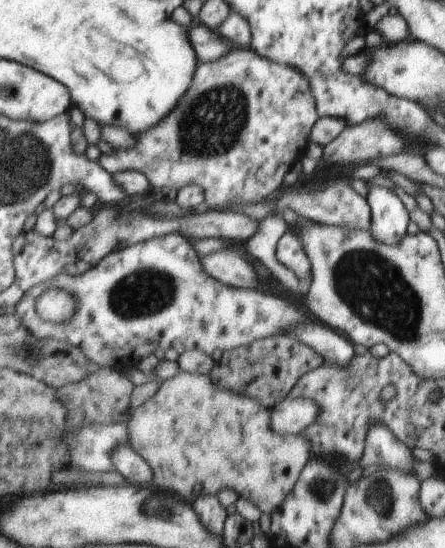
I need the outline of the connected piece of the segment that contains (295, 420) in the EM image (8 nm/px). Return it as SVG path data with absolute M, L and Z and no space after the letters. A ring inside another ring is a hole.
M285 397L271 407L271 429L279 435L297 435L313 425L319 413L319 405L311 399Z

